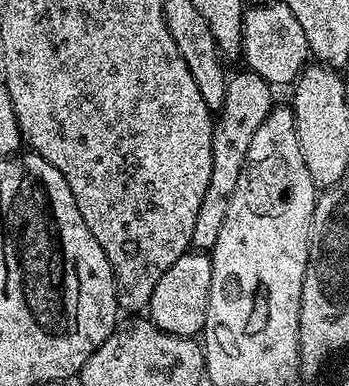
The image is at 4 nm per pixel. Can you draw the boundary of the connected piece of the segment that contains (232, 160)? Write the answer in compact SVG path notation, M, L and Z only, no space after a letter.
M241 70L229 75L226 98L212 125L214 166L210 166L210 186L206 186L206 198L202 198L198 219L194 221L193 249L211 250L214 242L218 242L222 222L226 222L226 209L230 206L230 198L234 198L234 186L238 186L238 174L242 174L242 166L246 162L246 150L250 150L250 142L254 139L258 126L266 122L273 110L272 92L273 85L253 72Z

